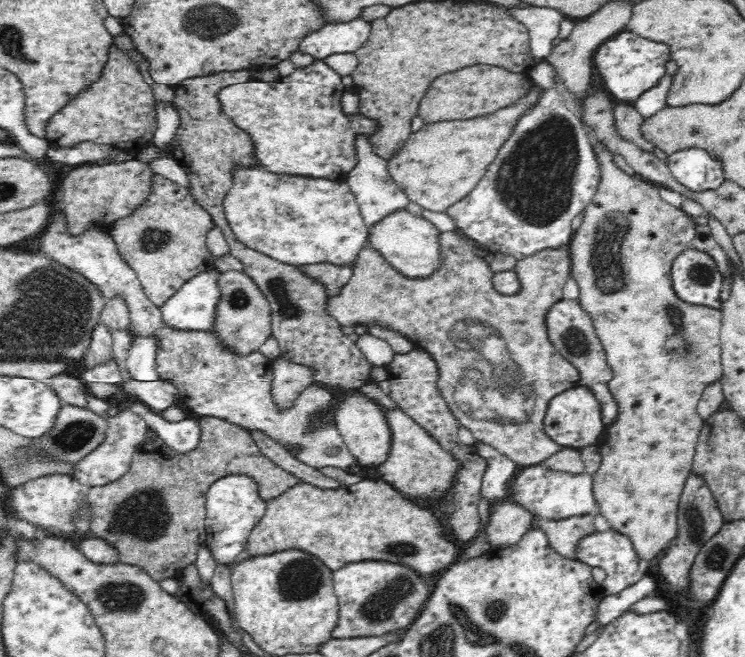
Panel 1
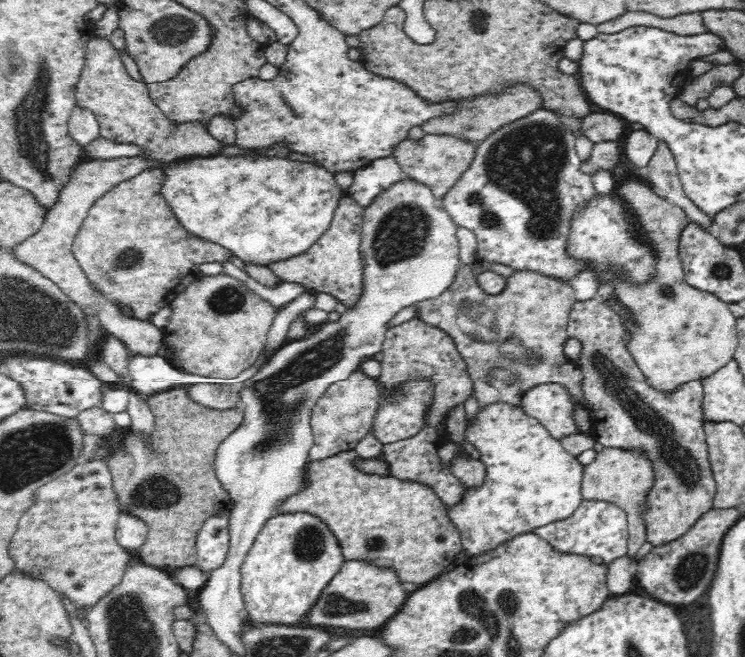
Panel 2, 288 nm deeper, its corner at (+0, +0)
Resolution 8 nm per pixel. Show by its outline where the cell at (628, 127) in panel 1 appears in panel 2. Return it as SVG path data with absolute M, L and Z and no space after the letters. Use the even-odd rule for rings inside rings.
M590 114L580 120L578 130L582 136L590 138L594 144L598 142L616 142L620 134L624 134L626 120L612 114Z

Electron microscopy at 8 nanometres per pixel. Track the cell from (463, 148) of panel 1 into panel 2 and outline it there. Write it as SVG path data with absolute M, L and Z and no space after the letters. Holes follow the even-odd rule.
M426 134L424 142L420 142L420 146L416 142L410 142L408 138L402 140L402 144L398 144L398 148L394 150L392 156L402 166L404 176L408 176L414 182L430 186L430 190L434 192L434 198L442 200L446 196L446 192L450 192L450 188L458 182L458 178L462 176L462 172L466 172L466 168L472 164L474 150L476 150L474 142L458 140L454 136Z

